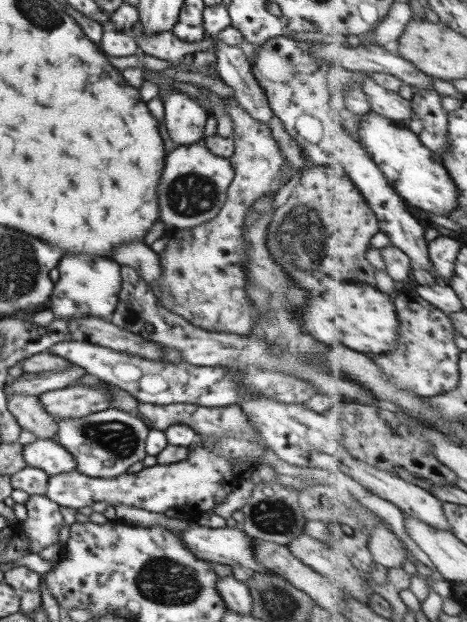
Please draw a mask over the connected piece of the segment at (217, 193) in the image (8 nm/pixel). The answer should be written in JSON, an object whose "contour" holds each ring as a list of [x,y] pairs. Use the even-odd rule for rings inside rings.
{"contour":[[[204,144],[179,145],[166,156],[160,184],[156,188],[160,221],[166,228],[175,230],[192,228],[214,218],[224,207],[234,175],[229,159],[212,154]]]}

